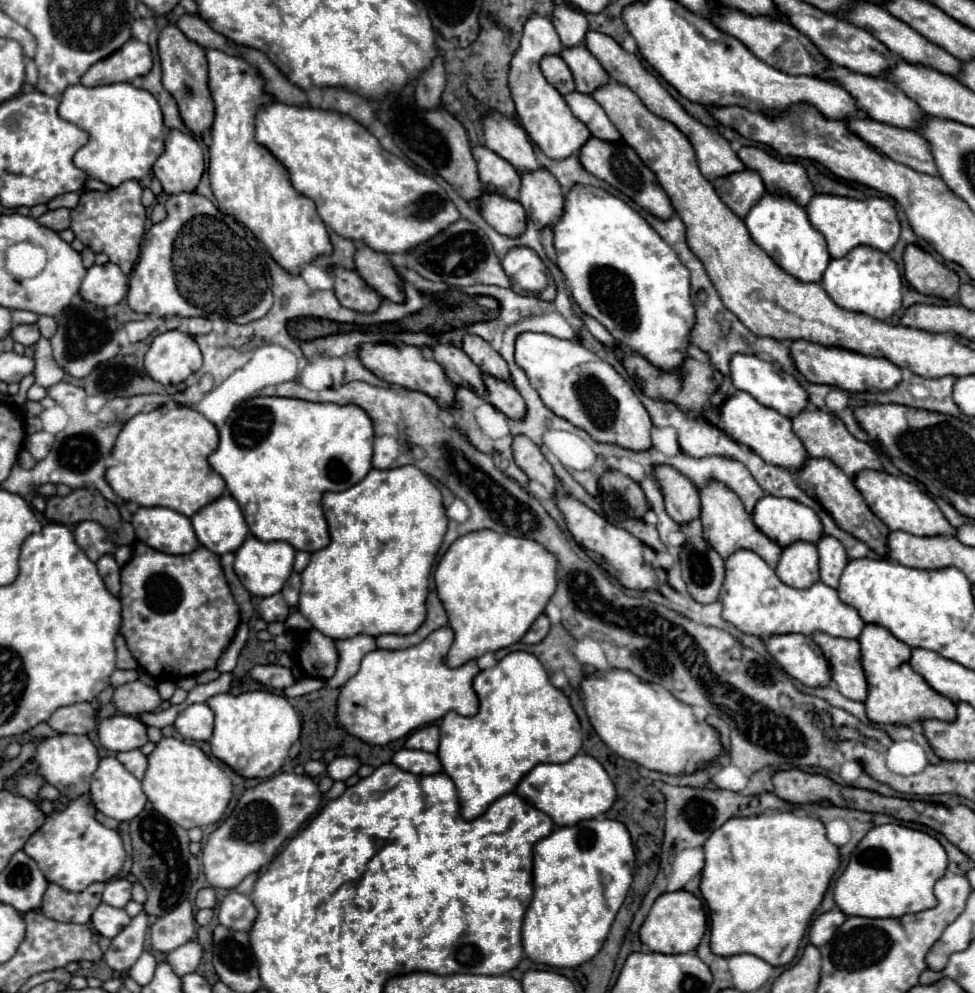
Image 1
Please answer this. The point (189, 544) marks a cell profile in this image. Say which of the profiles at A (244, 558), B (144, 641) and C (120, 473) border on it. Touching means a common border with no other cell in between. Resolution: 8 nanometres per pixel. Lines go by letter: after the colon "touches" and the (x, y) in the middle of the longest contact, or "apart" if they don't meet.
A: apart
B: touches (163, 551)
C: touches (165, 507)

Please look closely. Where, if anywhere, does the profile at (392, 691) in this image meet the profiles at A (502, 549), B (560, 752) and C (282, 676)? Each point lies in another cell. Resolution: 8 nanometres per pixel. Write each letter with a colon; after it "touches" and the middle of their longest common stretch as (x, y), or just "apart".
A: touches (449, 649)
B: touches (460, 713)
C: apart

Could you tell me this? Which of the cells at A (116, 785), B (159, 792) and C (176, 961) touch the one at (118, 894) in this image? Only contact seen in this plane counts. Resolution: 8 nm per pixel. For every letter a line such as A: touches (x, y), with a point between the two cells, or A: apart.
A: apart
B: apart
C: apart

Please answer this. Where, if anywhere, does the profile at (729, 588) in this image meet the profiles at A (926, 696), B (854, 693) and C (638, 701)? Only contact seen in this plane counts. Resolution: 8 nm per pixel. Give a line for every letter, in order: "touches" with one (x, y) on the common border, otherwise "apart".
A: touches (861, 631)
B: touches (834, 635)
C: apart

